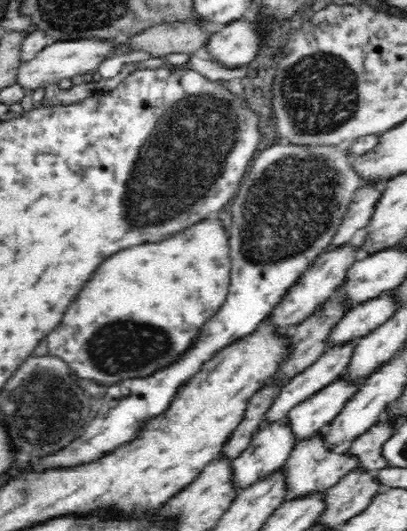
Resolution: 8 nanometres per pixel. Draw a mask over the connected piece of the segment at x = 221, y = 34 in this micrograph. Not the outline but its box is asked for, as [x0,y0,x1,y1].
[201,20,265,69]

